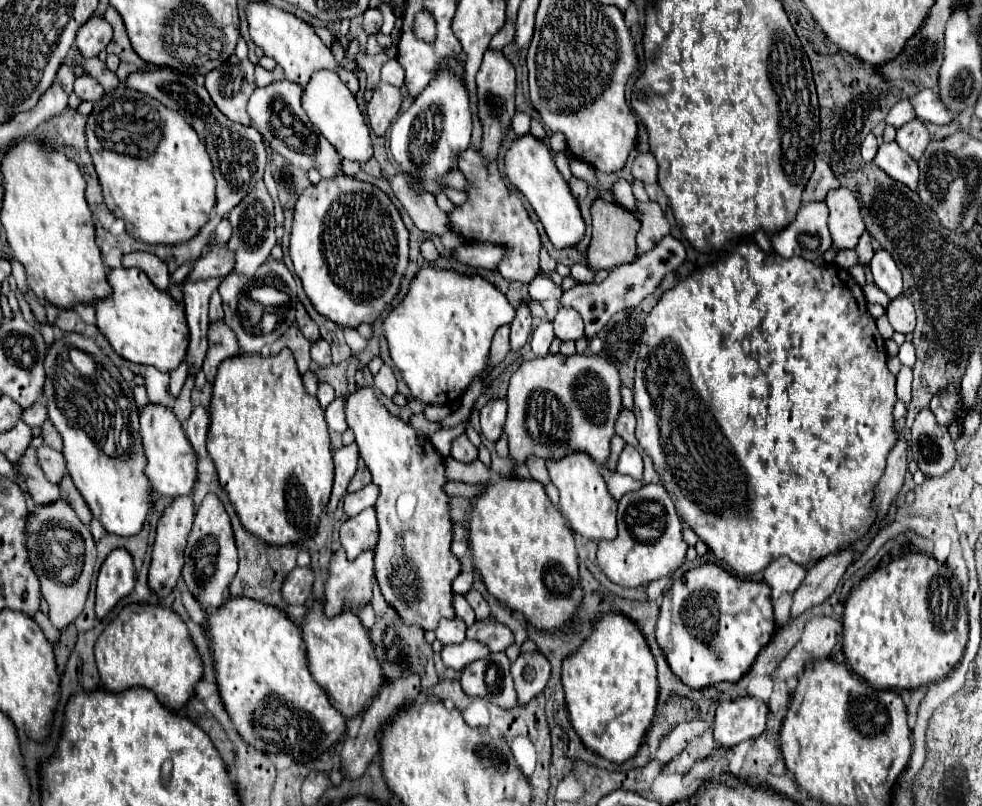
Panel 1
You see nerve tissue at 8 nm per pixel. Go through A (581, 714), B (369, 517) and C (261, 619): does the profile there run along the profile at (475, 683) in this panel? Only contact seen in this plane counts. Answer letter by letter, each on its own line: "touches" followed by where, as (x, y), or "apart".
A: apart
B: apart
C: apart

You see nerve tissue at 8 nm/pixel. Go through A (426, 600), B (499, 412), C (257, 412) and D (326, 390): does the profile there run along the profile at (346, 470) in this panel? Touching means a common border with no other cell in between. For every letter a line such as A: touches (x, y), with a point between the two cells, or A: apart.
A: touches (358, 448)
B: apart
C: touches (332, 483)
D: apart

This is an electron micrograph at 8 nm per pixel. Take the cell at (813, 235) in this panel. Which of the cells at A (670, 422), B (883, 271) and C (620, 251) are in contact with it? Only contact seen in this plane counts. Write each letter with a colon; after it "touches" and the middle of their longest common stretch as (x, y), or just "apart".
A: touches (794, 256)
B: apart
C: apart

